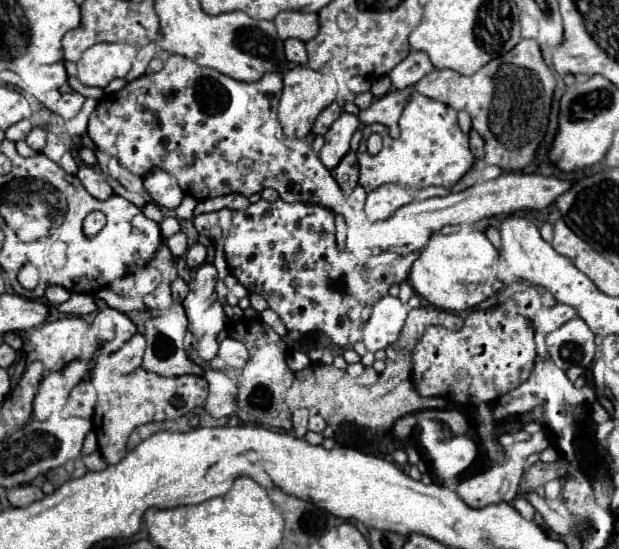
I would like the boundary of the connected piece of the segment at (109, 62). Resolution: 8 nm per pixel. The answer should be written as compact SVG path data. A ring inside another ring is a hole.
M99 42L87 48L77 62L77 78L87 86L105 88L113 78L125 78L135 60L137 48L121 42Z

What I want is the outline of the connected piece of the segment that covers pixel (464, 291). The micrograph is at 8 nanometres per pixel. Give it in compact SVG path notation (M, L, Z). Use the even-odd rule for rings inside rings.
M463 228L453 234L433 234L413 262L409 282L417 294L437 308L461 312L481 304L485 298L501 290L503 282L499 280L499 264L499 250L489 242L485 232Z

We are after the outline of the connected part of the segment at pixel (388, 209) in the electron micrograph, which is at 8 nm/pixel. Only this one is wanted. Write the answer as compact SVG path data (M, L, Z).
M383 184L367 194L365 212L367 216L373 216L373 220L385 220L391 214L395 214L397 208L409 204L413 196L415 196L413 190L403 188L399 184Z

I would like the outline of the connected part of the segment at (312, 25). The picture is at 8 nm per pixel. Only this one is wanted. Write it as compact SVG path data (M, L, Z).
M299 10L279 12L275 16L275 26L277 26L277 32L279 32L281 40L297 38L301 42L311 40L319 30L317 14L305 14L305 12L299 12Z

